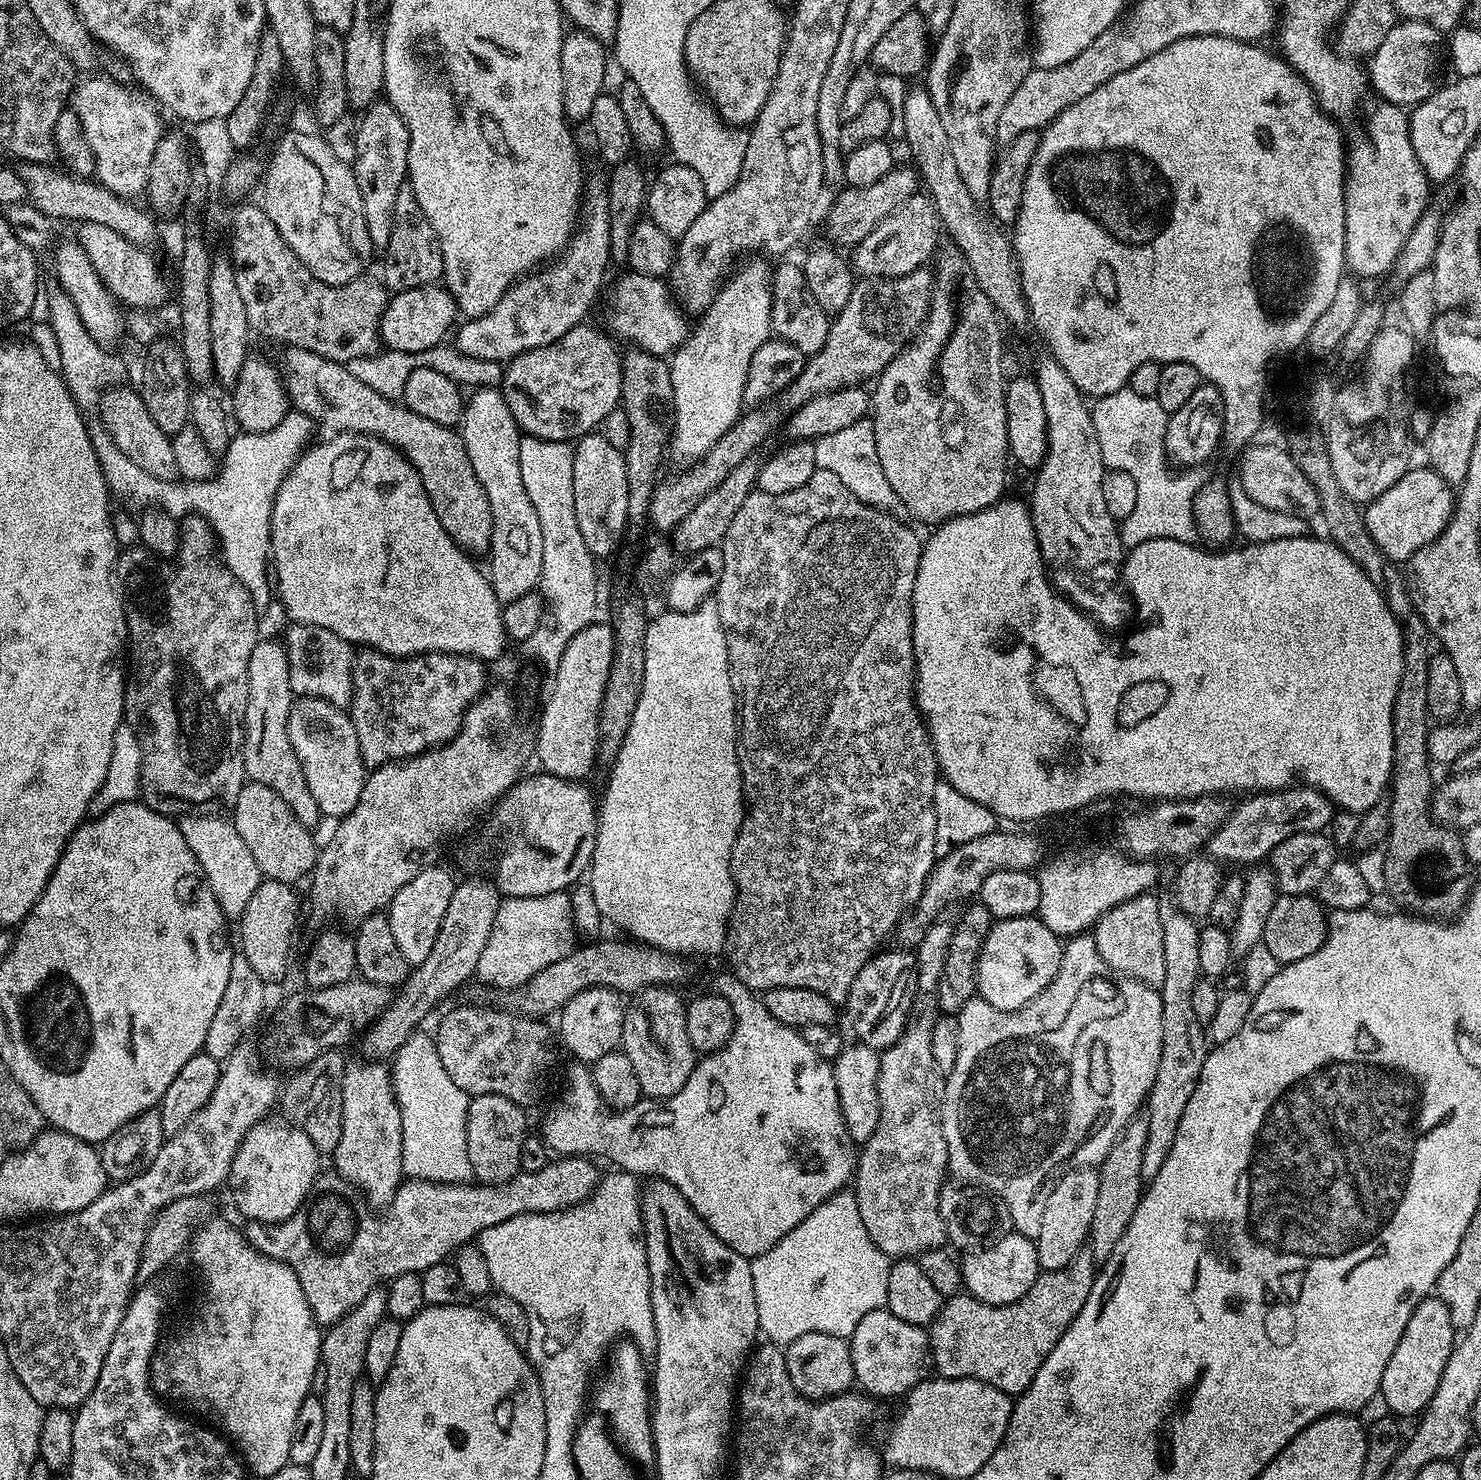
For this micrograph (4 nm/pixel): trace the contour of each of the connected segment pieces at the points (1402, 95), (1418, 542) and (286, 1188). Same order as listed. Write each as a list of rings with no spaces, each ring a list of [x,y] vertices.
[[[1401,19],[1386,34],[1382,46],[1372,53],[1366,71],[1370,77],[1370,88],[1379,99],[1401,106],[1415,106],[1430,98],[1437,91],[1436,71],[1442,56],[1442,33],[1421,20]]]
[[[1409,467],[1390,490],[1371,501],[1362,512],[1370,538],[1374,538],[1382,554],[1393,562],[1407,562],[1422,546],[1434,542],[1452,517],[1453,489],[1431,467],[1423,467]]]
[[[272,1119],[259,1120],[246,1138],[242,1138],[242,1146],[238,1146],[238,1154],[234,1154],[226,1181],[226,1188],[232,1191],[232,1200],[245,1221],[280,1224],[290,1218],[308,1197],[321,1171],[321,1153],[316,1151],[314,1142],[306,1138],[304,1131],[287,1119]]]

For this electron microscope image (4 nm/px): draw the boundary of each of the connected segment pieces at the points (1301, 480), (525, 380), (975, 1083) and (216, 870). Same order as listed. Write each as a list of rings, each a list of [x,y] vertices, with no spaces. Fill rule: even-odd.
[[[1253,443],[1251,446],[1243,449],[1240,460],[1240,480],[1239,487],[1254,498],[1254,502],[1266,506],[1270,510],[1282,510],[1282,514],[1294,514],[1312,518],[1320,511],[1320,499],[1310,486],[1310,478],[1302,474],[1302,470],[1294,462],[1292,453],[1283,447],[1275,448],[1272,444]]]
[[[585,322],[574,326],[574,330],[566,330],[566,334],[562,334],[558,342],[550,342],[550,346],[523,352],[507,361],[502,391],[506,406],[510,406],[510,414],[514,414],[514,422],[524,436],[575,442],[581,436],[587,436],[589,432],[599,429],[607,416],[617,411],[622,390],[621,353],[618,348],[616,352],[607,331],[599,332],[590,325],[591,323]]]
[[[1081,934],[1071,937],[1064,944],[1062,962],[1058,966],[1058,974],[1054,974],[1054,982],[1050,982],[1050,986],[1046,986],[1046,990],[1042,990],[1042,994],[1038,994],[1038,998],[1034,998],[1026,1006],[1013,1012],[1003,1012],[990,1006],[990,1002],[977,994],[955,1015],[958,1018],[958,1059],[954,1061],[954,1070],[946,1073],[945,1080],[948,1081],[943,1081],[942,1084],[940,1106],[940,1121],[946,1134],[949,1173],[965,1185],[989,1188],[1008,1207],[1008,1216],[1016,1227],[1013,1229],[1019,1235],[1036,1241],[1038,1230],[1042,1230],[1042,1201],[1047,1198],[1052,1185],[1068,1172],[1099,1166],[1106,1154],[1110,1154],[1110,1146],[1114,1146],[1126,1122],[1130,1122],[1130,1118],[1141,1111],[1142,1105],[1147,1101],[1162,1058],[1162,998],[1153,985],[1143,984],[1133,976],[1122,976],[1106,966],[1106,962],[1102,962],[1102,954],[1098,954],[1098,946],[1092,935]]]
[[[185,814],[179,817],[178,823],[182,838],[186,838],[186,846],[190,846],[199,862],[203,879],[208,881],[222,914],[236,922],[262,881],[260,867],[254,862],[254,854],[250,854],[246,842],[242,842],[242,834],[238,834],[235,823],[228,818],[208,815],[212,814]]]

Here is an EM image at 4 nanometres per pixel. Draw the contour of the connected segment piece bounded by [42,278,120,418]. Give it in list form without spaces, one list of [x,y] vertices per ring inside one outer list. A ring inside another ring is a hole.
[[[55,278],[43,281],[42,292],[48,295],[48,320],[52,323],[52,336],[56,339],[56,352],[60,355],[58,371],[64,377],[66,386],[74,398],[74,402],[84,413],[85,417],[97,415],[102,399],[102,393],[109,386],[115,385],[120,376],[116,369],[116,360],[111,351],[105,350],[95,340],[90,338],[86,326],[82,326],[82,318],[78,318],[78,310],[74,302],[60,289],[60,282]]]

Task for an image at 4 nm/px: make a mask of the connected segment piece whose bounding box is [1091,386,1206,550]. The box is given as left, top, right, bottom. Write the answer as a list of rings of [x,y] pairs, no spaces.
[[[1127,386],[1114,394],[1099,397],[1091,409],[1094,434],[1098,434],[1105,469],[1113,468],[1130,474],[1138,486],[1138,503],[1134,505],[1134,511],[1130,518],[1118,524],[1120,543],[1128,550],[1154,538],[1193,543],[1197,535],[1192,503],[1206,476],[1196,468],[1177,470],[1170,466],[1168,452],[1164,449],[1169,413],[1158,406],[1155,396],[1134,394],[1134,390]]]

